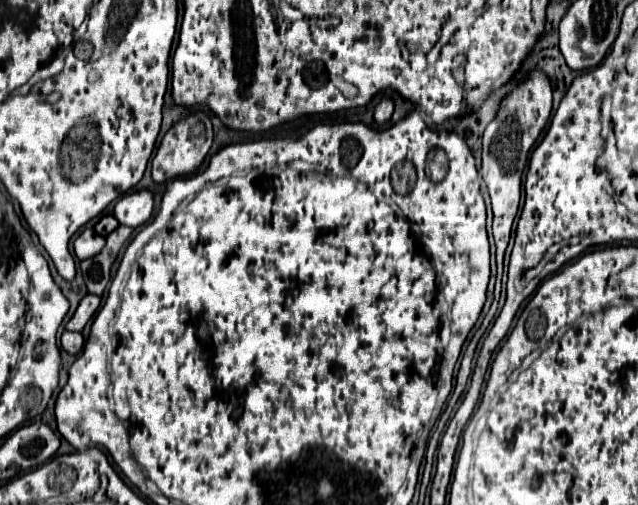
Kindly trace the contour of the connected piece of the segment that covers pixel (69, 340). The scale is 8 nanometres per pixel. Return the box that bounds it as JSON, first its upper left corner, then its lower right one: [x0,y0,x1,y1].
[60,331,84,355]

